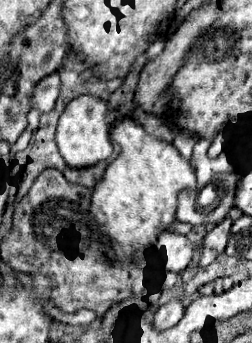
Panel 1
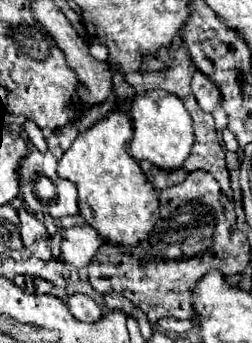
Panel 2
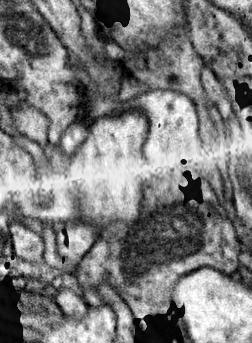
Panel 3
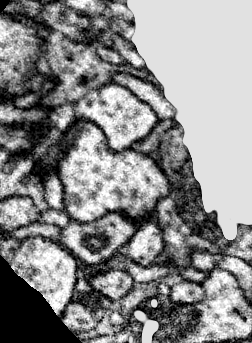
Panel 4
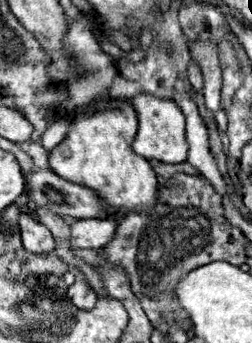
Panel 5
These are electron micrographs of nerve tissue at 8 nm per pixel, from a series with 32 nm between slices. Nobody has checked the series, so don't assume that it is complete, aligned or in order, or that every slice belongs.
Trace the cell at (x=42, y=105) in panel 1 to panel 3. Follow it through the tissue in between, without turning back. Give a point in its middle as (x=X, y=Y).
(x=211, y=85)

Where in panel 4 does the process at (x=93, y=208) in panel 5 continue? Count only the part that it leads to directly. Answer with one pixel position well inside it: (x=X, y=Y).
(x=93, y=244)

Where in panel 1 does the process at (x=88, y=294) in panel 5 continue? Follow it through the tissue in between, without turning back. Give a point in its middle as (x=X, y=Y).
(x=167, y=318)

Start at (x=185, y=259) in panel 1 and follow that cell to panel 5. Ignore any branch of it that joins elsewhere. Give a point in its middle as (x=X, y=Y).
(x=91, y=234)

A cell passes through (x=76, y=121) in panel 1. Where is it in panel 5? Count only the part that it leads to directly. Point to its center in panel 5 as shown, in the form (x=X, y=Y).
(x=160, y=125)

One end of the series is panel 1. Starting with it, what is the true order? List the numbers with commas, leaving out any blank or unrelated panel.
1, 2, 3, 4, 5

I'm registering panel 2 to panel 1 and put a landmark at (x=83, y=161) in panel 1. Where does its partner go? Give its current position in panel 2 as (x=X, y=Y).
(x=163, y=164)

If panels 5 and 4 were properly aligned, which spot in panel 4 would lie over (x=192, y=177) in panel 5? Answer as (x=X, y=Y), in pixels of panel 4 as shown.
(x=173, y=128)

